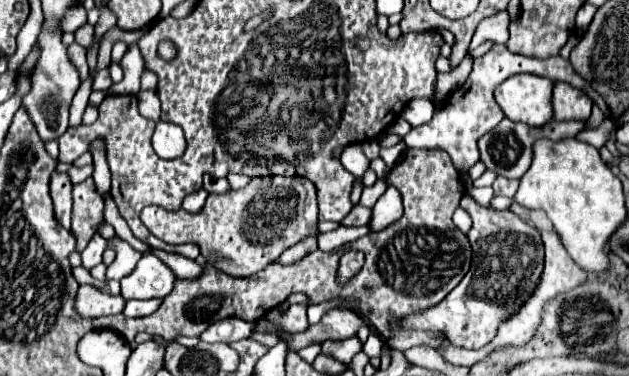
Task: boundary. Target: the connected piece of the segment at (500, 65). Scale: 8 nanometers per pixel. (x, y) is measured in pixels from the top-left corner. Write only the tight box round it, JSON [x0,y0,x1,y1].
[404,45,610,173]

